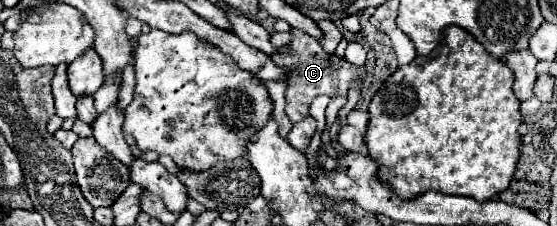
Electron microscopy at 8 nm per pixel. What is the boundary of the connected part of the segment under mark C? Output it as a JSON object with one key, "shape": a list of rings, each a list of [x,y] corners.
{"shape":[[[291,30],[291,44],[281,48],[277,54],[271,56],[271,60],[279,66],[283,66],[287,70],[287,74],[291,76],[289,78],[289,86],[287,86],[287,92],[285,92],[285,98],[287,98],[287,106],[285,106],[285,112],[287,116],[291,118],[291,122],[301,122],[303,118],[309,116],[309,104],[313,102],[315,96],[319,94],[327,94],[327,96],[345,96],[347,94],[347,88],[349,88],[349,82],[355,80],[355,78],[361,78],[365,76],[365,68],[357,68],[349,62],[345,62],[343,58],[339,60],[335,54],[325,54],[321,44],[307,36],[305,32],[299,32],[299,30]]]}

